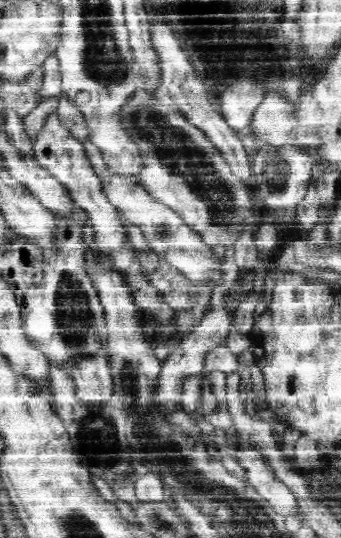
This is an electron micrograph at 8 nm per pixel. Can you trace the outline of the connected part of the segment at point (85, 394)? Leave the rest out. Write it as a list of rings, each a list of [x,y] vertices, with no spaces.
[[[90,357],[90,361],[80,361],[78,371],[71,374],[77,396],[88,407],[102,407],[112,399],[112,375],[106,361],[100,357]]]

